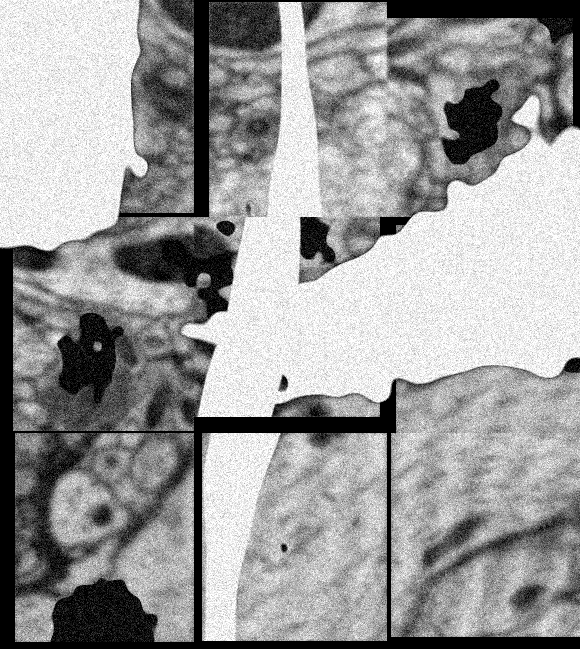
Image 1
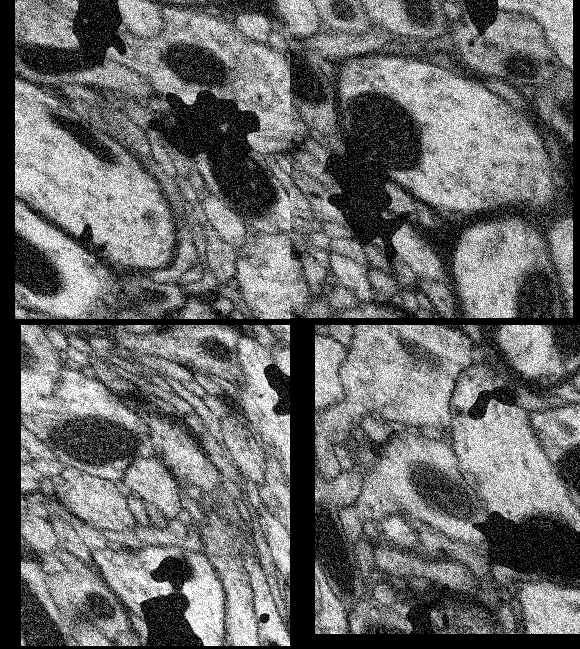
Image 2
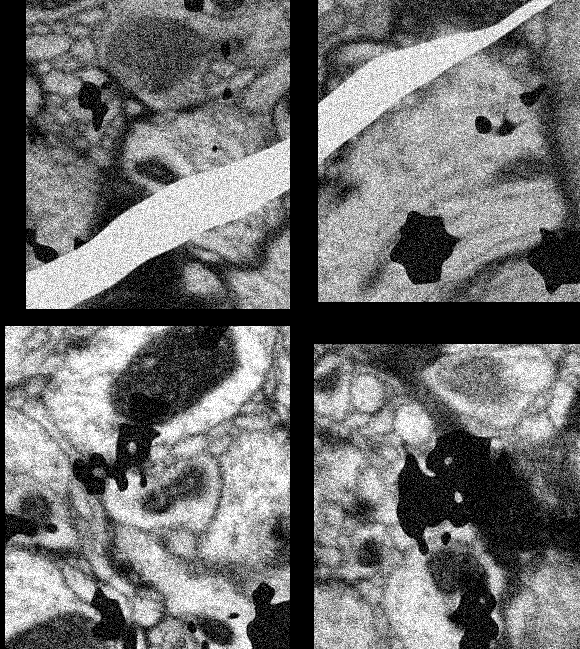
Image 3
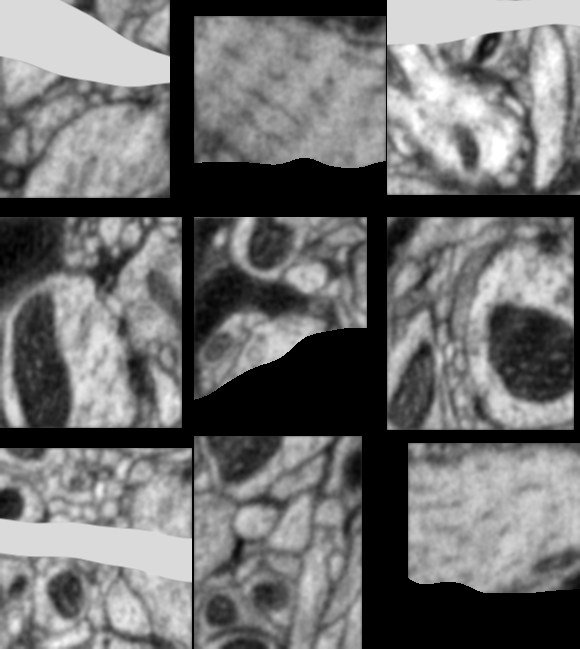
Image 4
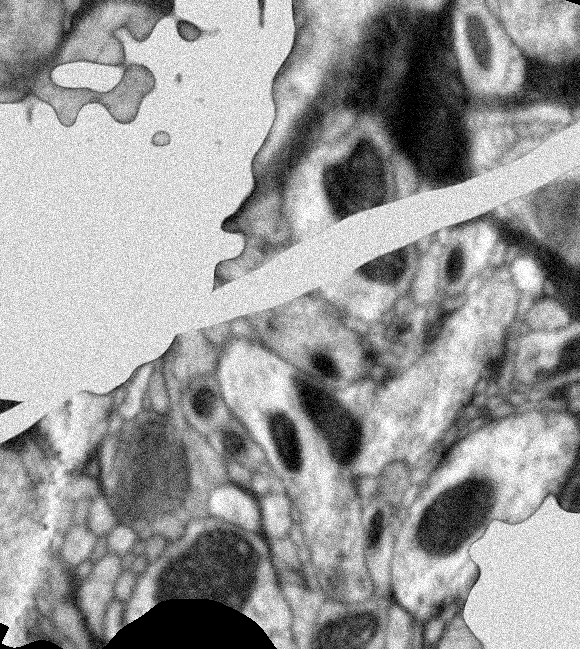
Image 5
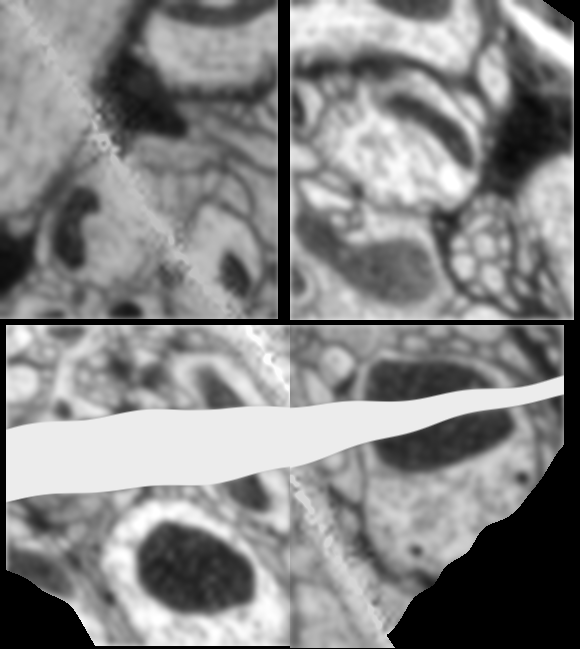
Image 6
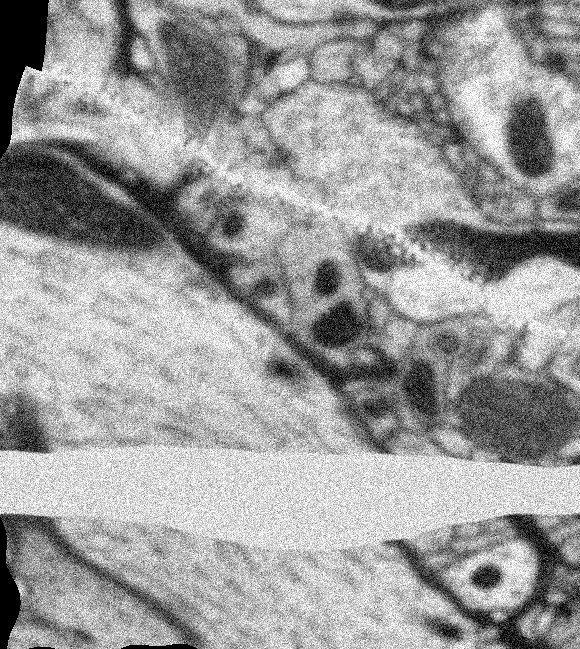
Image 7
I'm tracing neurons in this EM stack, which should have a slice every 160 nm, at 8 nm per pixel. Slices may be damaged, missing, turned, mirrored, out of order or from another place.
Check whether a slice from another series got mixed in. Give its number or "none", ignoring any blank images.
2

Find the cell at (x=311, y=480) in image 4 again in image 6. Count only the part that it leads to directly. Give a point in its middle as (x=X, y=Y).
(x=349, y=485)

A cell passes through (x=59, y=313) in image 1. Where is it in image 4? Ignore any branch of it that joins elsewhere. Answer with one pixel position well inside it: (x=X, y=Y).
(x=313, y=589)

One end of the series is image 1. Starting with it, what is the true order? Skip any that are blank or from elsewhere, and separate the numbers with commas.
1, 7, 5, 3, 6, 4

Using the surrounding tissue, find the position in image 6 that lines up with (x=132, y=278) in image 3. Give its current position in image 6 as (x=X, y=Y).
(x=543, y=152)

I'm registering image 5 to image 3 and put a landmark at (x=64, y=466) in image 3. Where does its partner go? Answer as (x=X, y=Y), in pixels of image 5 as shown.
(x=385, y=595)

